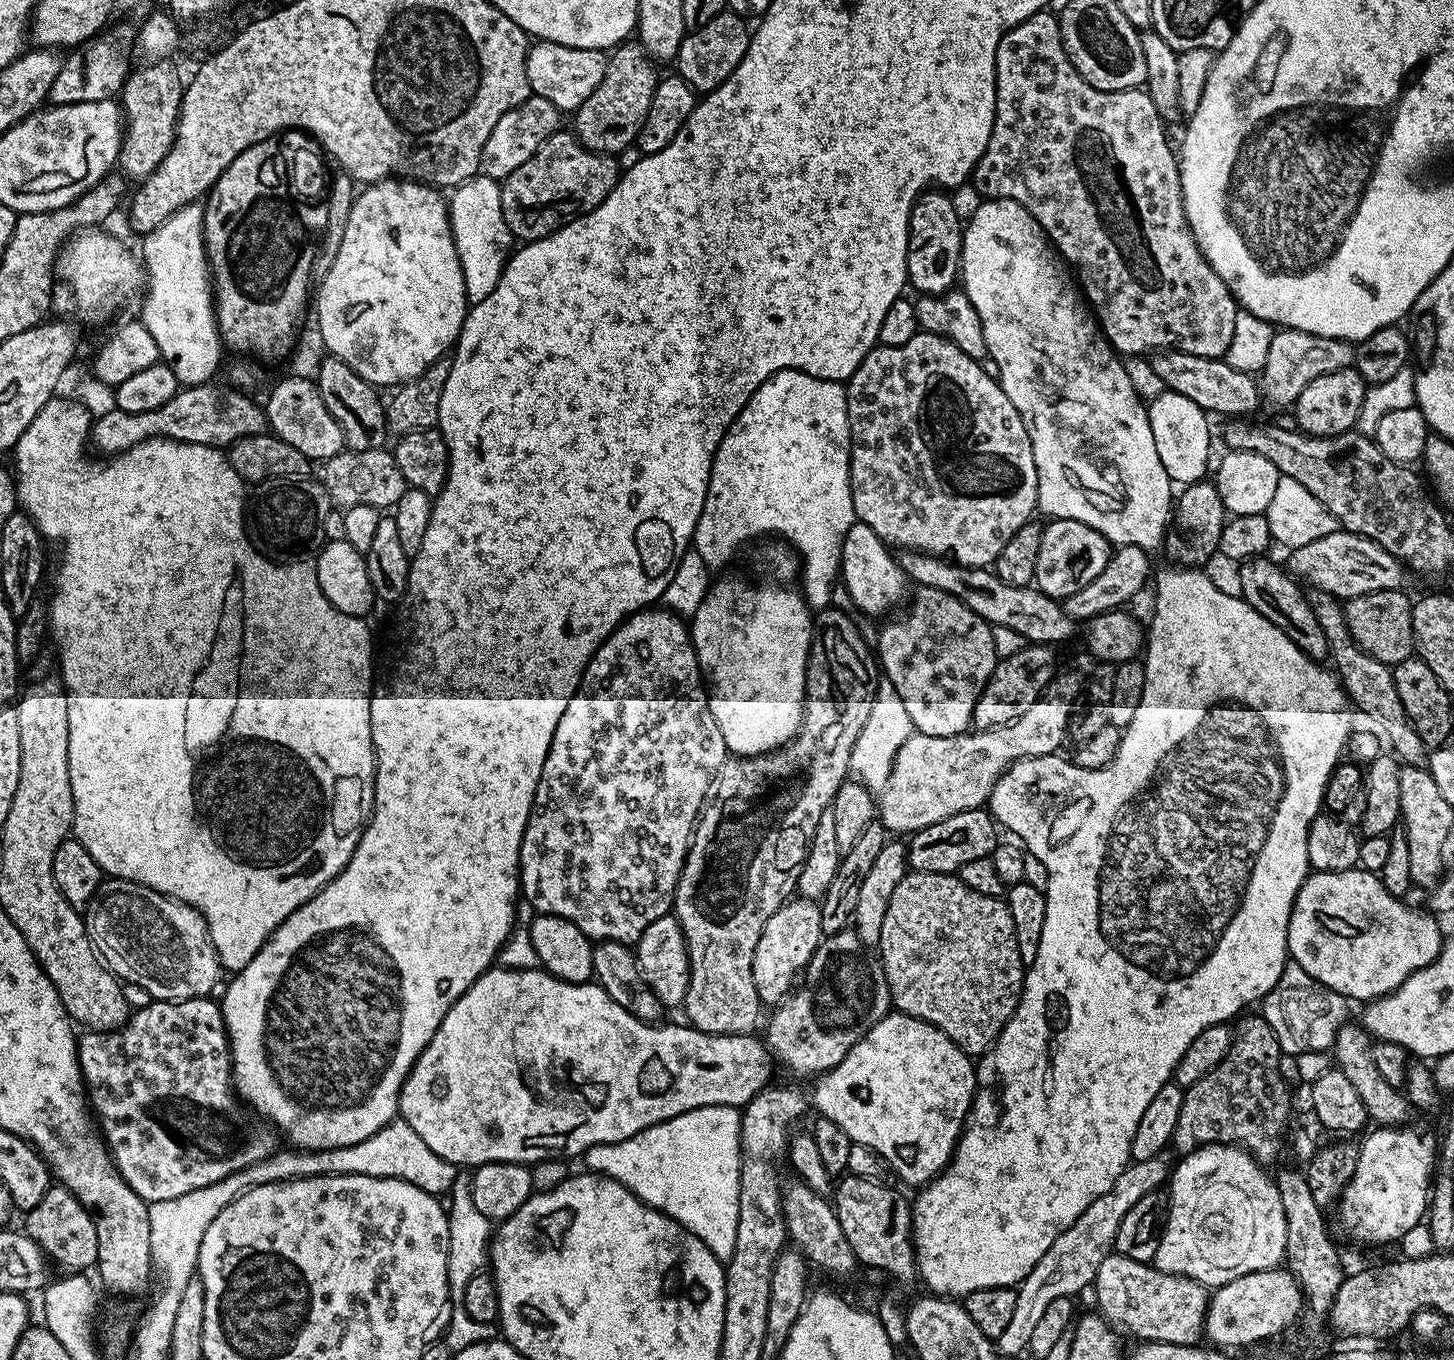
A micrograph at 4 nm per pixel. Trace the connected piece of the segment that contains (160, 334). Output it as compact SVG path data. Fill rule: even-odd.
M196 202L184 205L143 240L147 280L142 323L158 342L161 361L174 370L181 385L207 384L220 364L222 341L216 326L208 255L204 253L203 207Z

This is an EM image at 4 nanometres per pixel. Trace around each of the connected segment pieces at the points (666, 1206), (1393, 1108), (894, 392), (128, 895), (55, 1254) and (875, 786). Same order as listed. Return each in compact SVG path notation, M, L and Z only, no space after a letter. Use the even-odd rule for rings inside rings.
M702 1106L694 1110L686 1110L682 1114L678 1114L674 1118L670 1118L661 1124L650 1126L646 1130L642 1130L638 1134L634 1134L630 1138L626 1138L622 1142L614 1142L613 1144L599 1144L593 1148L584 1151L582 1157L583 1167L589 1172L596 1172L600 1176L608 1176L612 1180L616 1180L622 1186L626 1186L638 1197L644 1204L649 1204L652 1208L657 1208L659 1212L664 1212L671 1220L676 1220L682 1227L694 1234L705 1246L711 1250L721 1262L728 1261L734 1254L734 1238L738 1234L738 1186L740 1185L740 1118L741 1109L731 1108L730 1106Z
M1345 1022L1336 1034L1335 1067L1339 1068L1342 1074L1346 1074L1346 1078L1354 1085L1354 1091L1358 1093L1358 1098L1362 1098L1362 1106L1366 1106L1368 1119L1373 1125L1386 1128L1407 1125L1408 1119L1414 1116L1414 1109L1401 1089L1390 1086L1382 1078L1381 1071L1374 1064L1373 1043L1373 1037L1364 1029L1363 1023Z
M920 330L914 338L910 338L910 342L902 342L902 346L880 344L872 348L858 370L854 370L852 377L846 381L848 421L852 435L850 486L856 519L859 523L870 526L870 530L874 530L874 534L878 534L878 538L885 544L897 544L897 549L900 550L925 552L928 556L947 558L964 568L988 568L995 565L998 554L1002 554L1002 546L1006 546L1006 542L1018 534L1022 525L1033 519L1032 511L1035 513L1038 508L1038 470L1034 466L1030 434L1026 434L1026 426L1018 410L1014 410L1014 402L1006 398L999 379L991 371L988 373L984 366L981 361L962 354L954 342Z
M105 879L88 904L84 925L100 959L125 985L149 992L152 1000L204 998L222 975L208 937L208 923L196 908L132 880Z
M50 1186L38 1206L27 1209L23 1231L44 1251L45 1257L68 1274L80 1274L93 1267L98 1258L98 1230L94 1230L92 1213L87 1212L69 1188Z
M887 678L881 679L877 684L874 705L871 706L870 715L858 736L858 741L851 751L851 773L871 792L883 791L889 780L890 770L898 749L906 738L914 734L915 728L910 722L910 716L906 712L906 706L902 698L894 690L893 683Z

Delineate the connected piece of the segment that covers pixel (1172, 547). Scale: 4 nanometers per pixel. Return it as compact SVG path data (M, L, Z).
M1201 480L1187 485L1182 494L1177 495L1172 515L1172 531L1165 535L1163 551L1169 558L1169 563L1179 567L1199 569L1205 567L1212 556L1219 551L1221 534L1228 518L1221 495L1215 483Z

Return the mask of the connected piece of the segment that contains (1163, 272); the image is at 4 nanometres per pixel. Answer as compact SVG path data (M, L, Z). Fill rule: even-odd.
M1045 10L1036 12L1026 18L1018 26L1004 33L998 42L996 51L996 113L994 126L990 134L990 142L976 164L970 177L971 185L989 200L1013 200L1021 204L1036 221L1052 242L1052 247L1074 269L1075 279L1082 289L1108 343L1117 353L1125 357L1136 356L1143 348L1152 350L1171 350L1198 354L1202 358L1219 360L1227 357L1228 347L1234 338L1234 322L1238 315L1238 305L1232 291L1214 274L1208 260L1200 253L1196 239L1192 237L1192 229L1188 227L1188 219L1184 213L1184 195L1180 185L1180 162L1174 151L1174 144L1168 141L1164 133L1166 121L1160 117L1150 94L1143 87L1127 88L1121 92L1098 90L1074 70L1070 58L1064 49L1060 37L1060 21L1052 12Z

